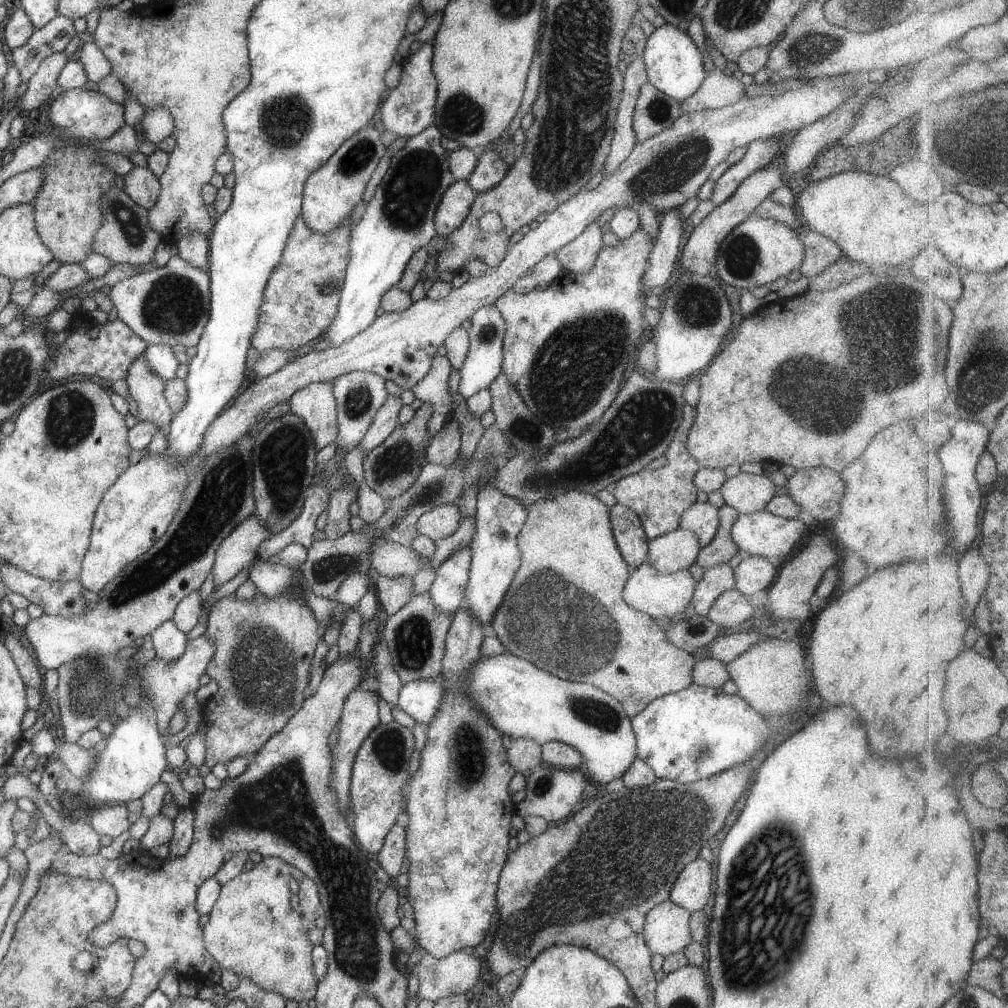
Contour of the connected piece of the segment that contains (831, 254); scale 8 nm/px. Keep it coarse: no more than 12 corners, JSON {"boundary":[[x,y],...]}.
{"boundary":[[806,229],[798,270],[808,279],[843,256],[828,238]]}

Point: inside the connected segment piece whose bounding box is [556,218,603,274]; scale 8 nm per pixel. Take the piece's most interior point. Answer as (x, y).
(578, 255)

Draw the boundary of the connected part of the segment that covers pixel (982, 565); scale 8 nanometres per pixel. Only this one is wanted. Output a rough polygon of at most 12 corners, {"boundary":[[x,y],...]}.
{"boundary":[[982,552],[960,556],[963,596],[977,608],[991,578]]}

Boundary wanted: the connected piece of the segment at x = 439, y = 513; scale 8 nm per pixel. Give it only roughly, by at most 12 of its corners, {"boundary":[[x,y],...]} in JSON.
{"boundary":[[439,505],[419,516],[416,534],[438,541],[453,534],[456,505]]}

